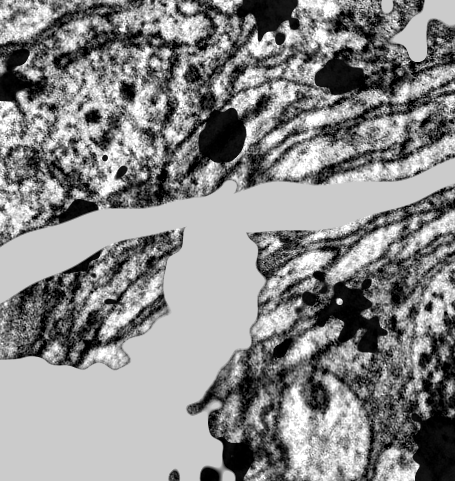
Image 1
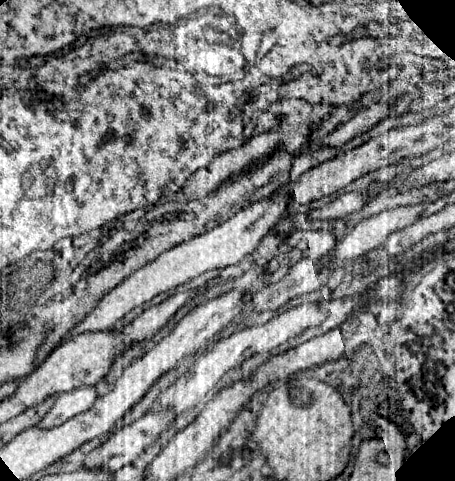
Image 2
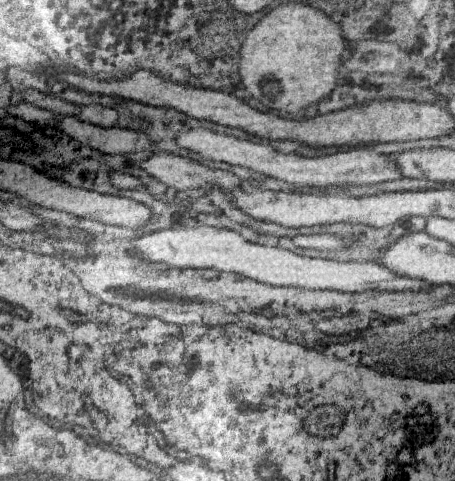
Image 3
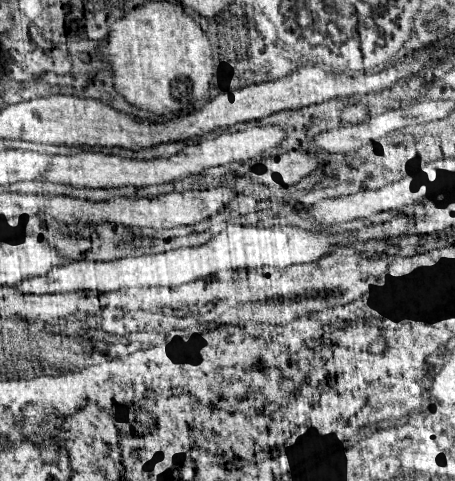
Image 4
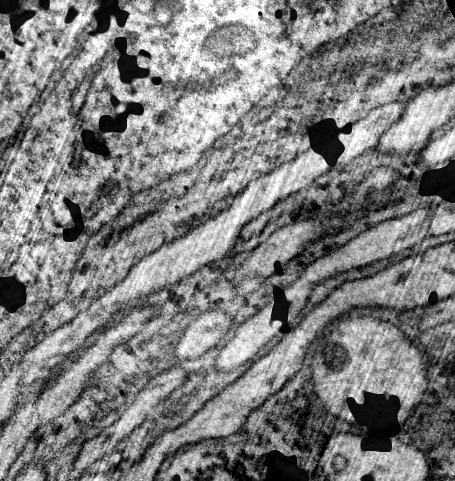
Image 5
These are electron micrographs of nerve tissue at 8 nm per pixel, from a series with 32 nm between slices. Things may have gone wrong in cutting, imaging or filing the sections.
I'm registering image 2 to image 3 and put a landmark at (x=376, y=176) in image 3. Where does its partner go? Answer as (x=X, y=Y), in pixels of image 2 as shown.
(x=160, y=399)

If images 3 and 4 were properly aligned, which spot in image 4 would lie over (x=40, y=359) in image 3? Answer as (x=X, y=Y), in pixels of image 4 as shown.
(x=414, y=359)

